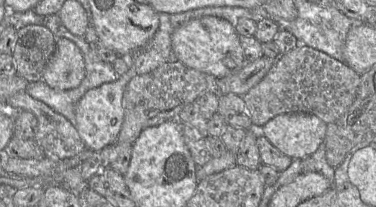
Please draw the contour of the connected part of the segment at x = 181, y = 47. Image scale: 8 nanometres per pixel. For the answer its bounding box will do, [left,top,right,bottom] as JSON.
[172,16,246,78]

